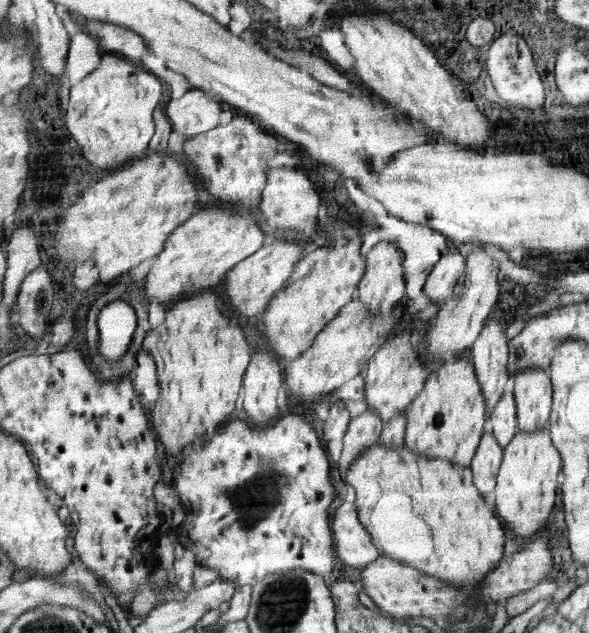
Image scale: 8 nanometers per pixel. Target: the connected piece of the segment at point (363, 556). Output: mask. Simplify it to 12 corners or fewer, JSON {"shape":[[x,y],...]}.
{"shape":[[356,502],[336,509],[332,529],[343,565],[358,572],[380,558]]}

